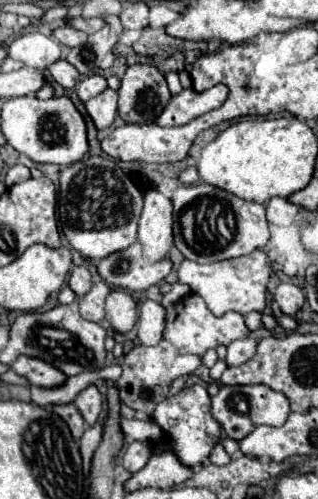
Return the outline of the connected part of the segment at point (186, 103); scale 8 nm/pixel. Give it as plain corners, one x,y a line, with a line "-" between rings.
213,85
211,89
201,91
201,93
195,93
193,89
185,89
183,93
175,95
167,103
167,107
159,115
157,123
163,127
185,125
185,123
197,119
199,115
221,107
225,103
227,95
229,95
227,85

